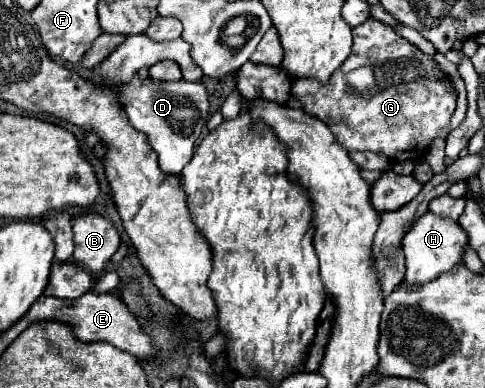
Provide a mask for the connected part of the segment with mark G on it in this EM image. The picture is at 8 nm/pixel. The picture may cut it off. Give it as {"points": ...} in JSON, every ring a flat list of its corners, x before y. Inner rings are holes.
{"points":[[376,19,364,21,362,25,352,29,352,39,354,43,350,57,332,73,328,83,320,83,312,77,298,77,292,81,292,95,304,105,304,111,308,115,324,121,324,125,328,125,328,129,348,151,372,151,388,157,390,161,422,157,434,137,442,129,450,127,450,117,456,109,456,89,452,77,444,73,442,67,430,55,422,53,416,45,396,35,390,25,380,23],[360,67,372,67,374,85,366,89,354,89,346,81,346,75]]}

